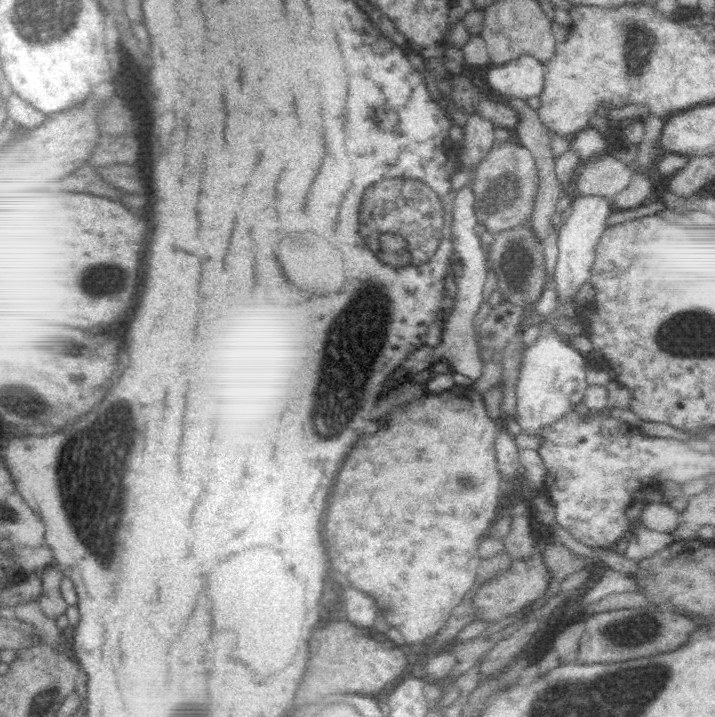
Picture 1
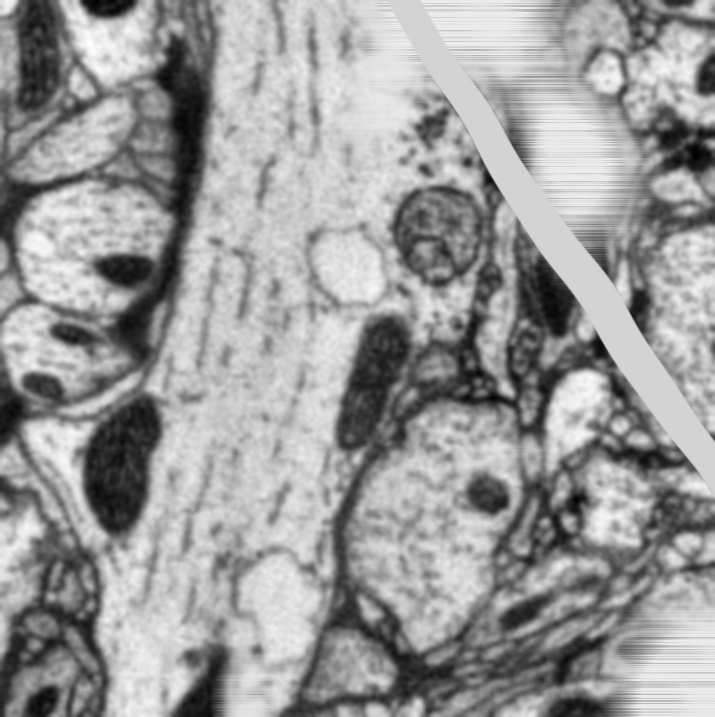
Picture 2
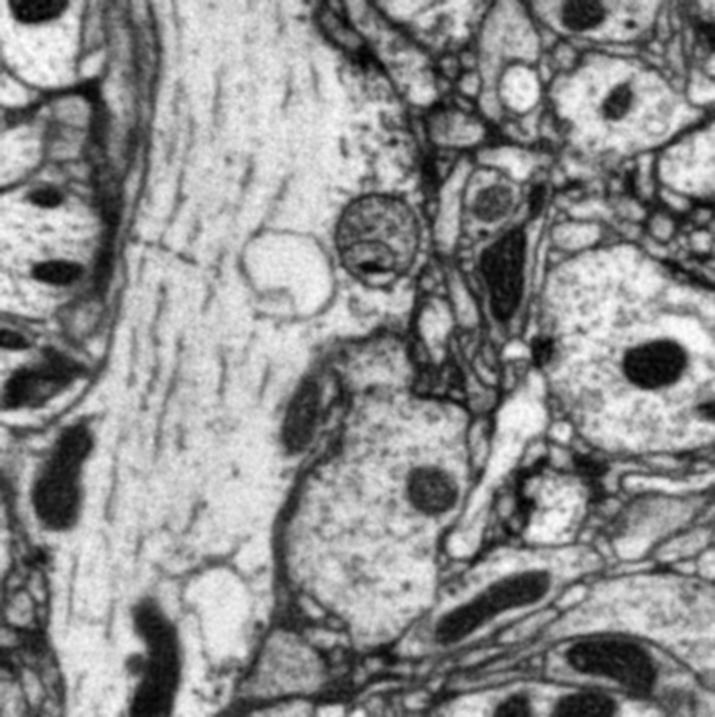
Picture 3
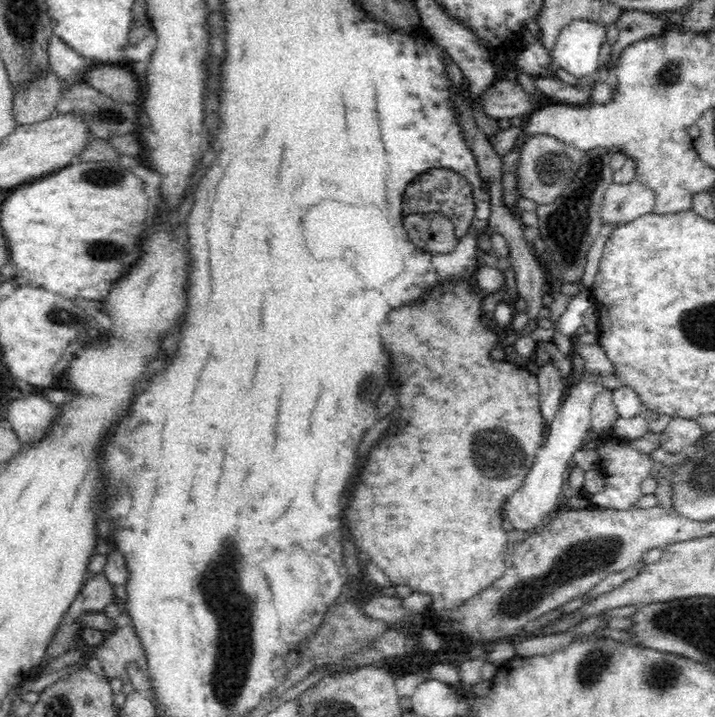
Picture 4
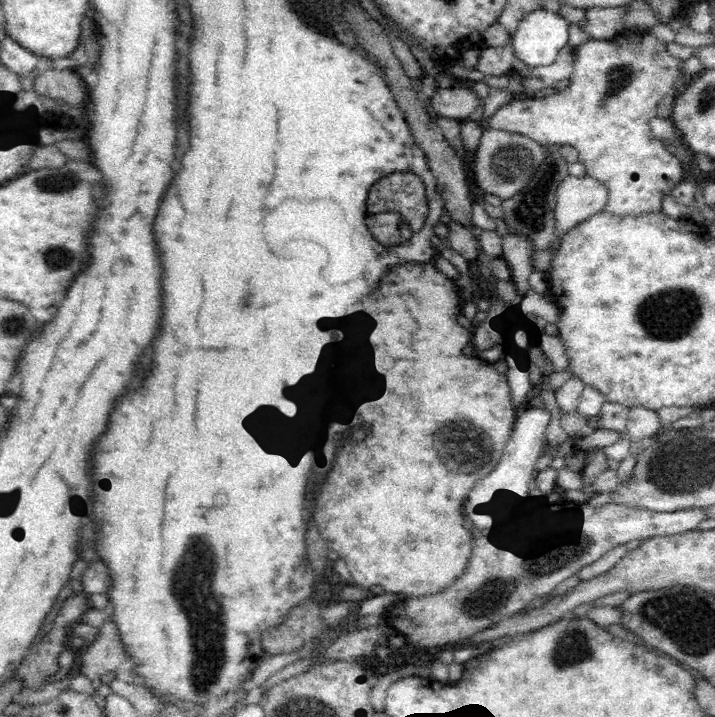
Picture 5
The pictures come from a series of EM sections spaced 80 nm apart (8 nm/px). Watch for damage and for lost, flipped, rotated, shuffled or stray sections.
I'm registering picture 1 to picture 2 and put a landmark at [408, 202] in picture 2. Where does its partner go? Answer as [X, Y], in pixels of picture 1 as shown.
[366, 190]

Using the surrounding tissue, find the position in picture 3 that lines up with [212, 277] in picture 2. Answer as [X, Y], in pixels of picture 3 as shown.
[153, 287]

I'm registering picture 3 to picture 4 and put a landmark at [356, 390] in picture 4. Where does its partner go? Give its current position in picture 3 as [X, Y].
[290, 413]

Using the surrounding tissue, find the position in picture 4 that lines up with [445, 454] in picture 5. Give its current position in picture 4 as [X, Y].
[479, 452]

